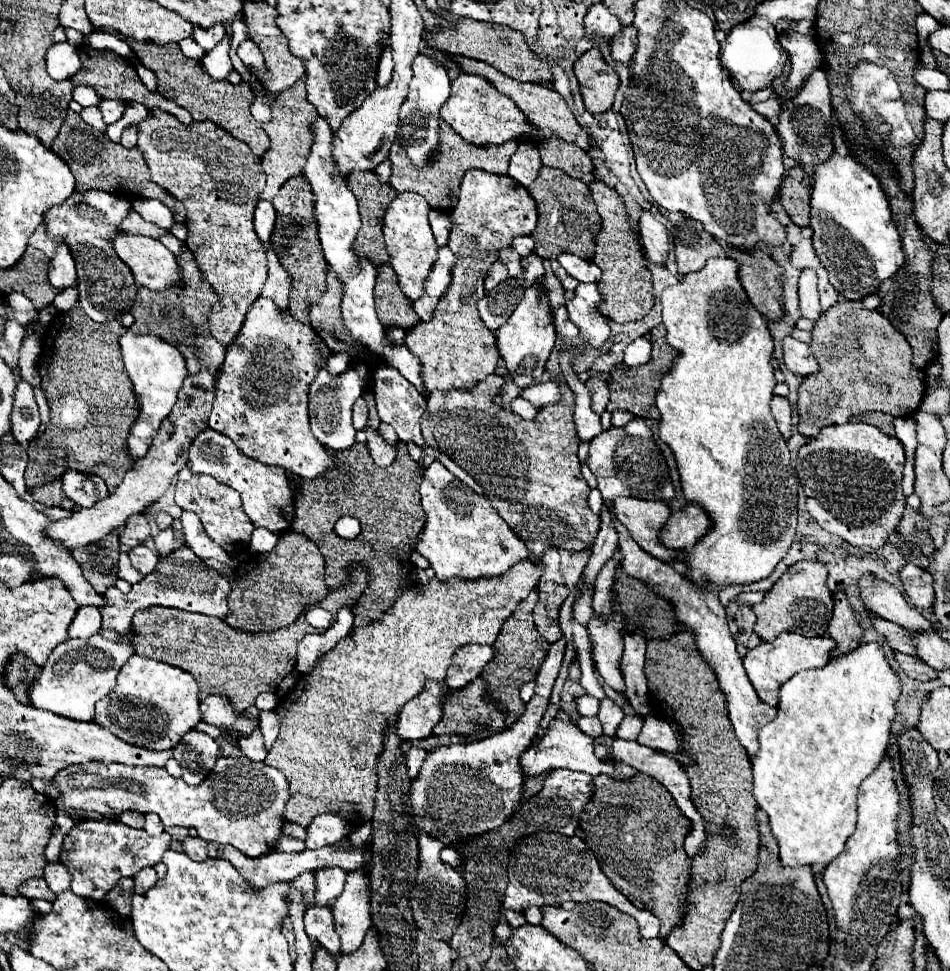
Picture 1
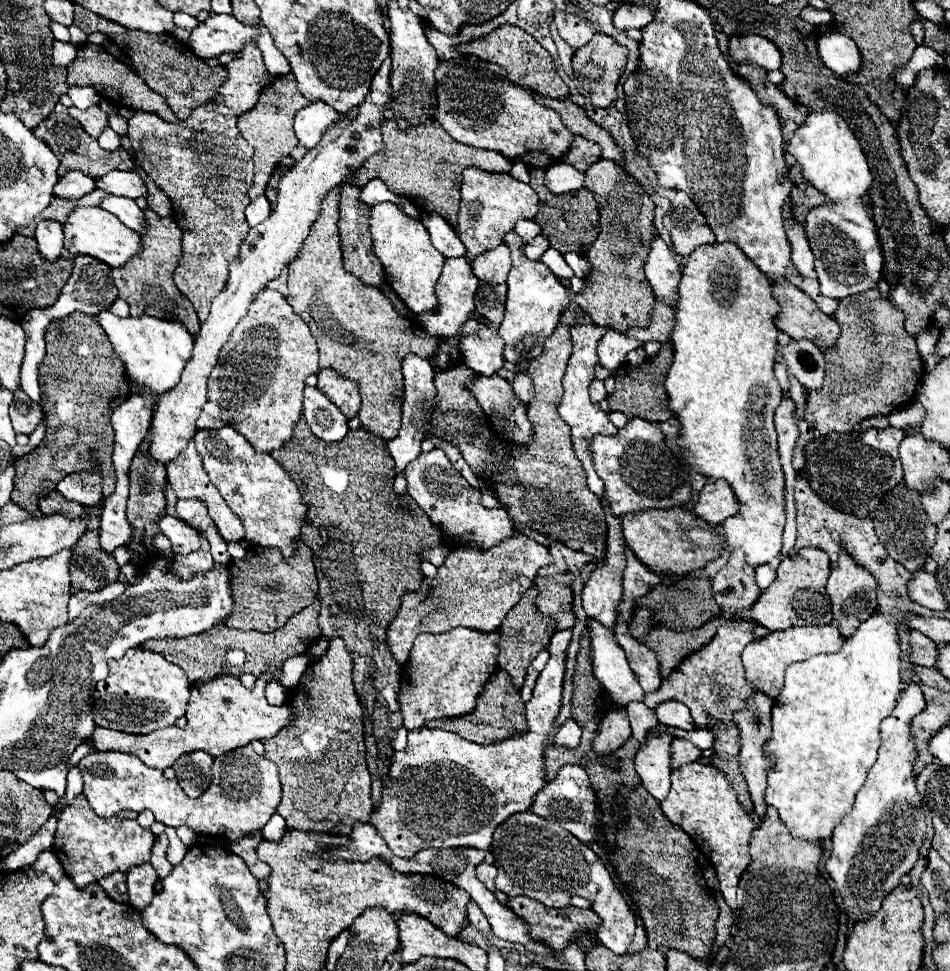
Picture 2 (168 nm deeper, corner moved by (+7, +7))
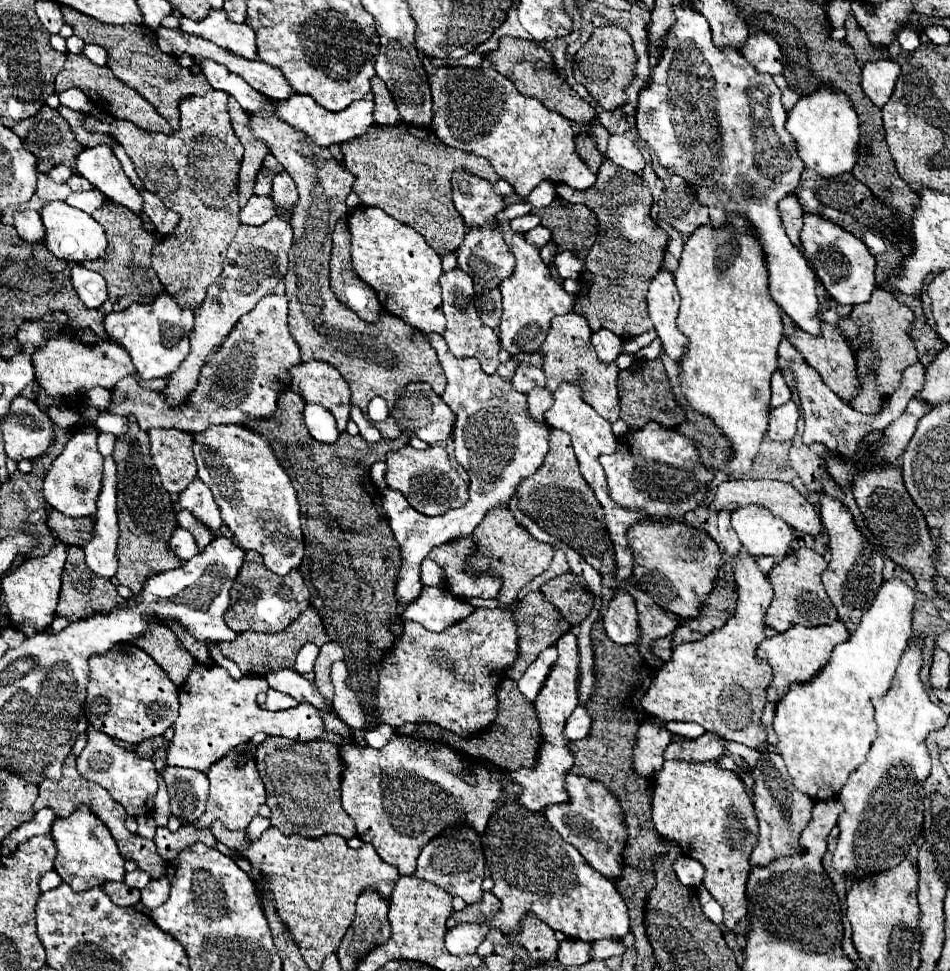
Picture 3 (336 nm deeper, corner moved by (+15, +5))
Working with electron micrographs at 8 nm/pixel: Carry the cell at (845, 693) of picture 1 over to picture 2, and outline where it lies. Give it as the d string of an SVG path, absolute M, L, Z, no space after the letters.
M875 612L851 638L845 640L839 652L819 654L787 668L785 686L773 702L773 740L765 746L775 764L773 770L769 770L765 800L779 810L779 816L789 826L793 838L831 838L833 828L851 810L855 792L863 786L869 768L877 760L877 750L881 746L881 720L893 712L899 694L901 646L897 636L897 618L893 614Z

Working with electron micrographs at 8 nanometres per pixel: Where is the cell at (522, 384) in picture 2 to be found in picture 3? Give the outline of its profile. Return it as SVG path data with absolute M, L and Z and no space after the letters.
M519 364L511 384L513 384L513 388L517 392L529 392L535 386L545 386L545 372L541 368L537 368L537 366Z

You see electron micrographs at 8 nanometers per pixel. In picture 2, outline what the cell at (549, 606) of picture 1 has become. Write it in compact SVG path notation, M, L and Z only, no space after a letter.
M557 574L549 578L535 578L535 586L539 588L537 608L555 618L559 628L573 628L575 614L573 614L573 590L567 584L567 574Z

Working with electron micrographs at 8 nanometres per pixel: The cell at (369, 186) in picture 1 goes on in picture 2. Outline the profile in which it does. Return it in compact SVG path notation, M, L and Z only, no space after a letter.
M343 184L343 194L341 194L341 220L339 220L339 238L341 238L341 250L343 250L343 264L345 270L353 276L357 276L363 284L381 288L385 282L385 274L381 268L381 262L375 258L373 248L371 248L371 234L369 234L369 212L371 208L359 202L359 188L353 184Z

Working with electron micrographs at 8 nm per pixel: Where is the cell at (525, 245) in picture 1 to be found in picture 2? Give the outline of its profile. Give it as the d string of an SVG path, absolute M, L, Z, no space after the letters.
M519 220L515 224L515 232L523 238L523 242L533 240L537 234L541 234L541 226L535 220Z

